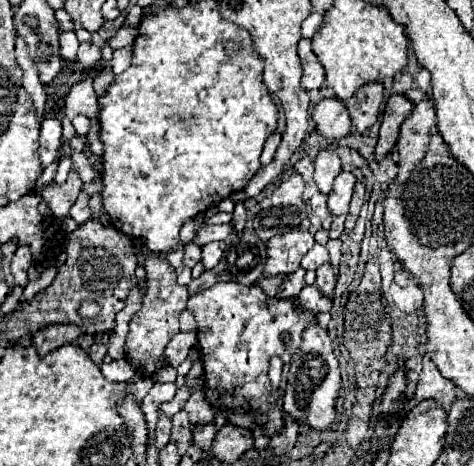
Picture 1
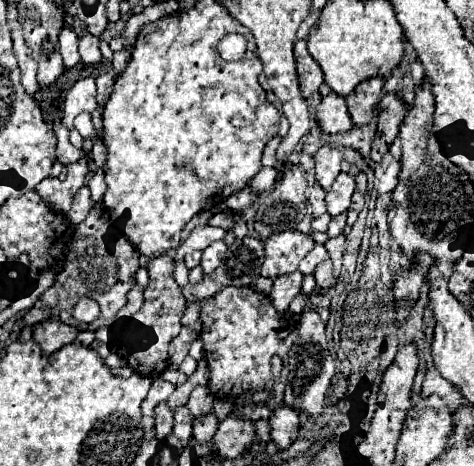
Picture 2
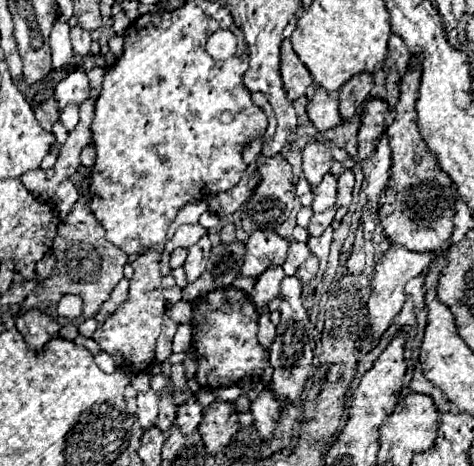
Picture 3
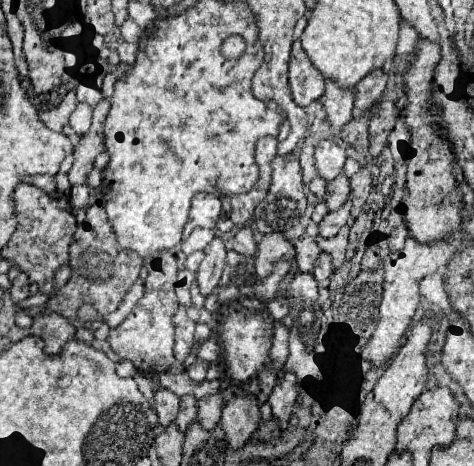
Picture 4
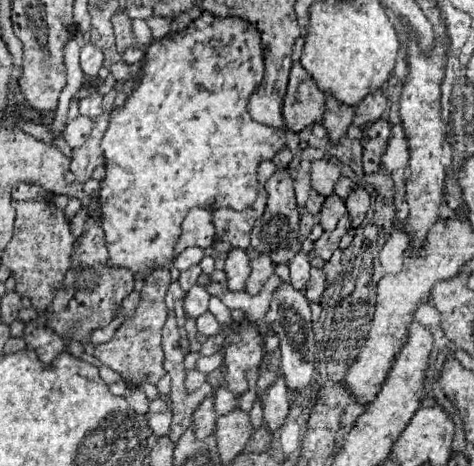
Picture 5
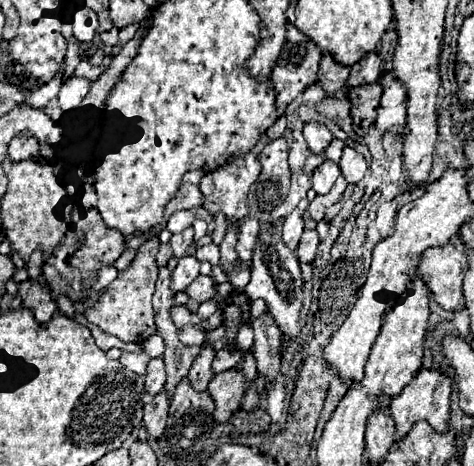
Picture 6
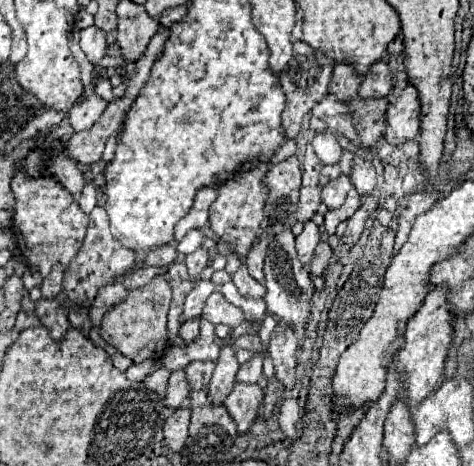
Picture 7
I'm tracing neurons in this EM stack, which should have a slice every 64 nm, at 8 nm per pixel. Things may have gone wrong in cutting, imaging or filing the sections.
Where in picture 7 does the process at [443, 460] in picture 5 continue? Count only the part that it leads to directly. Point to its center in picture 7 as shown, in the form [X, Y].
[451, 409]

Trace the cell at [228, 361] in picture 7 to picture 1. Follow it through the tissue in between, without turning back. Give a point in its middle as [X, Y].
[203, 435]

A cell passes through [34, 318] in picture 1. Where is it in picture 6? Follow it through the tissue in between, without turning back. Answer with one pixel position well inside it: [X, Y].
[88, 244]

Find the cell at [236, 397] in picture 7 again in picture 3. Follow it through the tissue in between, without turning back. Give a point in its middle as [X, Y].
[220, 424]

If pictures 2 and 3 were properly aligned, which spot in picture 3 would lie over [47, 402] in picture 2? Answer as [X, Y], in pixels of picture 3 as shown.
[30, 396]

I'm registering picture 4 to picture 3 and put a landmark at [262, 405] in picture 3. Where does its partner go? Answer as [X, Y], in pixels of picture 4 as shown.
[279, 407]

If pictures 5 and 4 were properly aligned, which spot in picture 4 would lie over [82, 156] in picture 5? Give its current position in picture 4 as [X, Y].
[86, 140]

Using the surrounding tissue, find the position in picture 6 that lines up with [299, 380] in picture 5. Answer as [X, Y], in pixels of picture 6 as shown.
[292, 343]

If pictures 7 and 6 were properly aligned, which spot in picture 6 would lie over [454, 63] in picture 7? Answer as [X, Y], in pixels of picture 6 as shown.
[445, 51]

